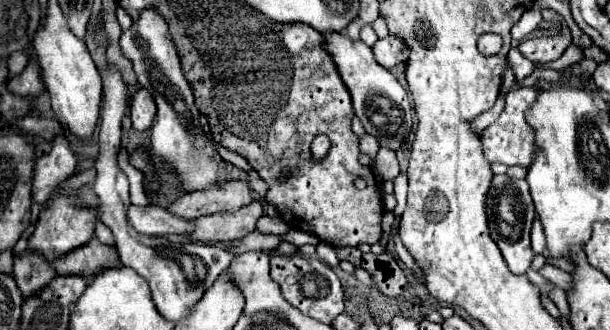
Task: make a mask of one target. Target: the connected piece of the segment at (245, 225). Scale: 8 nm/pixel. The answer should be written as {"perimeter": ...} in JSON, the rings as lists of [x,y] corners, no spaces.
{"perimeter":[[[253,201],[251,205],[241,207],[235,213],[213,213],[213,215],[205,215],[195,219],[197,221],[197,229],[193,235],[193,239],[201,239],[201,241],[231,241],[231,239],[239,239],[245,237],[249,233],[255,231],[255,223],[257,219],[263,215],[263,207],[259,201]]]}

